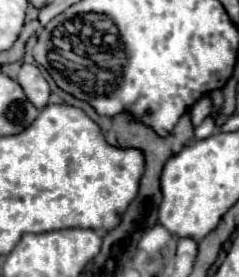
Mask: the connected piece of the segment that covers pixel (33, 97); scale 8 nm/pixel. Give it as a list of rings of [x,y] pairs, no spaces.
[[[22,64],[20,72],[18,72],[18,84],[22,86],[26,98],[28,98],[38,110],[42,110],[42,108],[48,104],[50,88],[48,88],[46,78],[44,78],[42,72],[38,70],[38,66]]]

